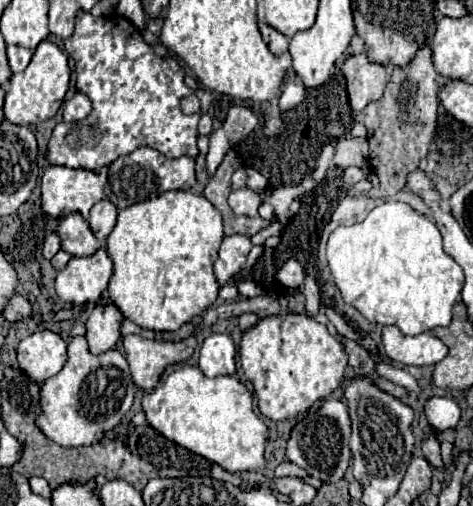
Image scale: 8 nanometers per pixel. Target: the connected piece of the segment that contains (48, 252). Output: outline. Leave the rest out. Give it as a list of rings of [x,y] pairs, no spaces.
[[[53,232],[53,234],[49,234],[47,238],[45,238],[45,246],[43,246],[43,256],[47,258],[47,260],[51,260],[57,252],[59,252],[59,248],[61,248],[61,244],[59,244],[59,236]]]

